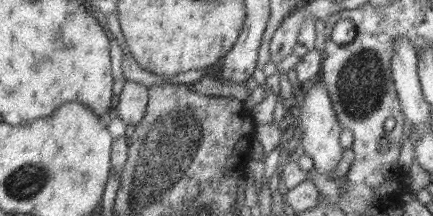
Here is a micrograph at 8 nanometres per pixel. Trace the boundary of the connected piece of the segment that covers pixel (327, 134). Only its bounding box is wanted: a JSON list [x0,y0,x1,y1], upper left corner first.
[300,79,344,175]

